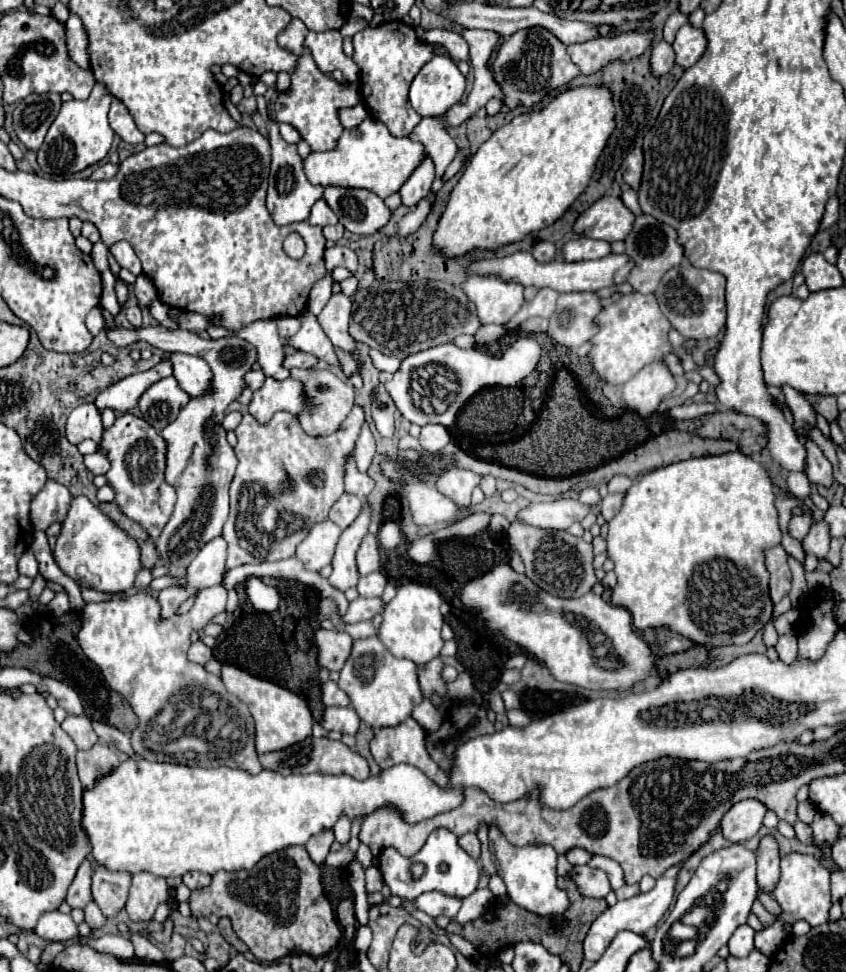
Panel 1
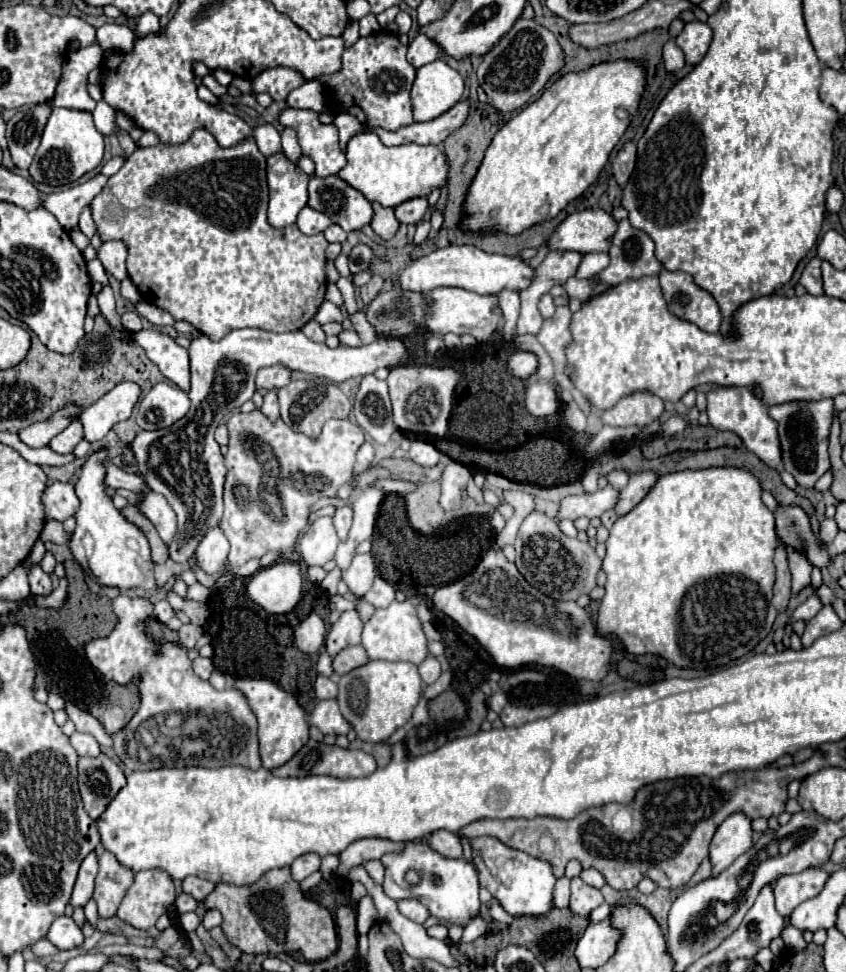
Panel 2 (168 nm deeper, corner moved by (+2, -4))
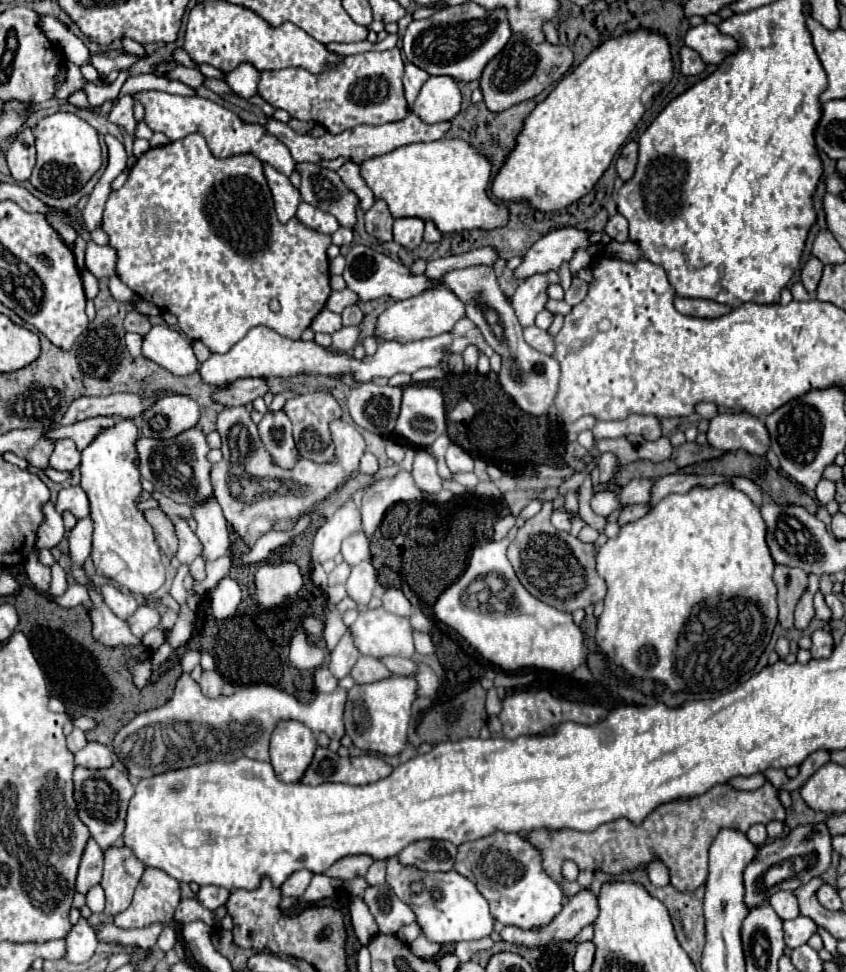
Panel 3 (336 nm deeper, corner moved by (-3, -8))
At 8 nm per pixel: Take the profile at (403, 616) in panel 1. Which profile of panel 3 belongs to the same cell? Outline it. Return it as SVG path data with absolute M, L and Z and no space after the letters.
M362 609L350 631L362 655L382 659L388 655L414 657L416 653L414 629L408 617L398 617L384 609Z

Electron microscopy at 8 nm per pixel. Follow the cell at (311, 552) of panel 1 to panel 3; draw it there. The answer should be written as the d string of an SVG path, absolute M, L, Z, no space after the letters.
M350 499L344 507L340 507L332 517L324 521L324 525L316 531L312 543L312 561L324 563L334 559L340 553L340 543L354 531L360 531L360 511Z

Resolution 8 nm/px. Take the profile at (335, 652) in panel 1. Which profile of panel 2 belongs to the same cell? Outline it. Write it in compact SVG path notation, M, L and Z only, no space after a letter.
M355 645L355 647L349 647L349 649L343 649L335 659L333 659L333 669L335 673L339 675L345 675L357 667L363 667L369 663L369 657L365 653L365 649L361 649L361 645Z

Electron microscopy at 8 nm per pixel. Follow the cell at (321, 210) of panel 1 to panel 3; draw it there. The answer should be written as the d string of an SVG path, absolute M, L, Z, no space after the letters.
M300 203L296 219L302 225L306 225L308 229L314 229L318 233L328 233L328 235L332 235L340 227L338 221L330 213L324 213L324 211L320 211L308 203Z

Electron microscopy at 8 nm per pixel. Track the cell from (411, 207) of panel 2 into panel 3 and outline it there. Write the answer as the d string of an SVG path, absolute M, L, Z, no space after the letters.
M402 217L394 221L394 241L402 247L416 249L422 243L424 221L420 217Z

